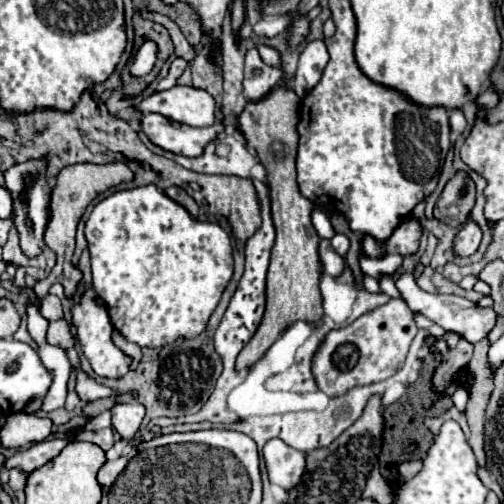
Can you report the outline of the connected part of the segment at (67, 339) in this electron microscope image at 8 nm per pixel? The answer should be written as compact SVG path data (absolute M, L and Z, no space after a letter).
M64 318L56 320L56 322L50 322L50 326L48 326L48 342L54 344L54 346L62 346L66 350L74 346L74 336L70 334L70 326L68 326L68 322Z

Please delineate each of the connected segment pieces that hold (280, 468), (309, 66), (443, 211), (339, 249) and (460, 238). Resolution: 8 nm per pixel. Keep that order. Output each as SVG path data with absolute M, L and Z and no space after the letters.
M268 440L262 448L266 470L272 484L282 484L286 490L292 490L304 474L306 454L290 448L282 440Z
M314 40L308 42L304 52L300 54L300 62L298 62L298 70L292 82L294 92L302 98L304 94L308 94L308 90L312 90L312 86L316 86L316 82L320 82L320 74L324 72L324 66L328 64L328 52L322 40Z
M456 172L456 176L448 180L448 184L444 186L444 192L440 194L434 206L434 218L450 226L460 226L460 222L466 222L466 216L470 214L474 200L474 182L468 178L466 172Z
M336 234L336 236L330 240L330 244L332 244L334 252L340 254L340 256L344 256L344 254L348 252L348 246L350 246L350 242L348 242L348 238L346 238L344 234Z
M466 222L464 228L454 238L454 254L460 258L468 258L474 252L478 252L478 246L482 242L482 228L476 222Z

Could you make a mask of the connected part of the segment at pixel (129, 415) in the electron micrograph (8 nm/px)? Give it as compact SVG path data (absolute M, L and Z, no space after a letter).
M140 402L116 404L110 412L112 412L112 428L122 436L122 440L132 440L144 418L144 406Z

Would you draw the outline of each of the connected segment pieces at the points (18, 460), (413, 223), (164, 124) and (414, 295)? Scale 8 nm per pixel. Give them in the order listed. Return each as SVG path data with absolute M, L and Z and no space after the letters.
M48 440L48 442L38 442L34 444L30 450L26 452L18 452L16 456L12 456L6 462L6 468L14 468L18 466L24 472L32 472L36 468L40 468L42 464L46 464L48 460L52 460L54 456L60 454L60 450L68 444L70 440Z
M408 214L408 218L404 218L400 226L396 226L392 238L388 238L388 252L402 256L416 254L420 246L420 236L422 236L420 220L414 218L414 214Z
M217 111L215 124L198 128L172 122L162 114L144 114L142 128L156 146L169 146L184 156L197 157L204 154L206 144L216 138L216 132L224 131L222 118L222 114Z
M400 274L396 280L396 288L400 290L400 294L406 300L406 304L410 306L410 310L422 312L426 318L430 318L438 326L458 332L470 344L476 344L482 338L486 338L490 334L490 330L496 326L496 312L492 308L482 308L480 304L476 304L468 298L462 298L462 296L454 296L454 294L444 294L444 298L438 294L428 294L418 288L412 274Z

